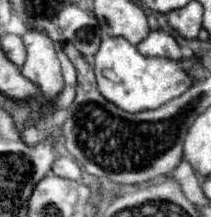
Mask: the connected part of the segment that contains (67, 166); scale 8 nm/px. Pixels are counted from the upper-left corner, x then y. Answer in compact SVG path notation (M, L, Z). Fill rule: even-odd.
M60 157L54 165L52 165L52 173L58 177L66 177L66 179L80 179L82 169L76 163L76 159L70 157Z

